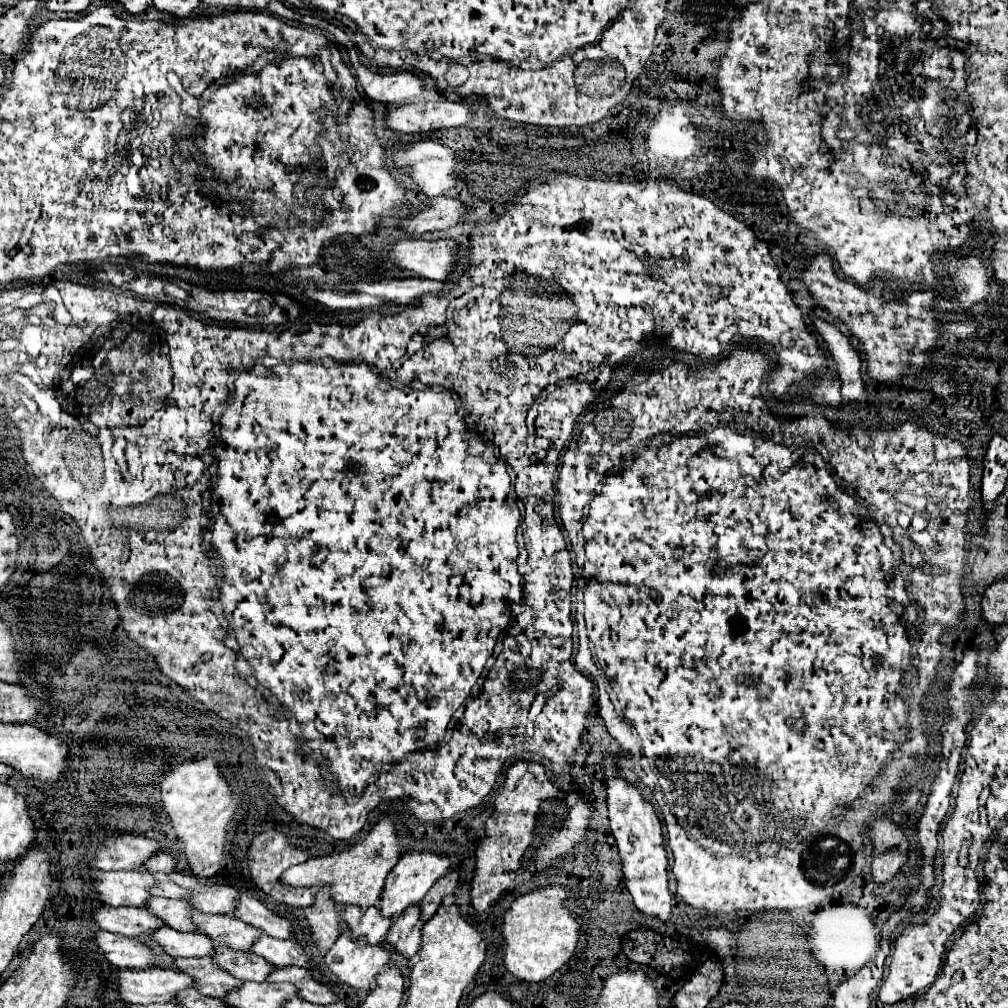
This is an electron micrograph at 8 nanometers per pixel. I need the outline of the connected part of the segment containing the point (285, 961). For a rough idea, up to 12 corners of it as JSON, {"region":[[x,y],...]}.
{"region":[[261,935],[251,953],[275,967],[307,967],[295,941]]}

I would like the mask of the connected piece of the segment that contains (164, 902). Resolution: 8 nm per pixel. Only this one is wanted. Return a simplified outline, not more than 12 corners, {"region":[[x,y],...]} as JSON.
{"region":[[149,897],[145,909],[167,927],[195,931],[181,899]]}

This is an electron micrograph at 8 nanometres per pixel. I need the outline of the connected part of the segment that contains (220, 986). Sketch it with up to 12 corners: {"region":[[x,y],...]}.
{"region":[[211,957],[173,959],[205,997],[223,997],[239,979],[215,969]]}

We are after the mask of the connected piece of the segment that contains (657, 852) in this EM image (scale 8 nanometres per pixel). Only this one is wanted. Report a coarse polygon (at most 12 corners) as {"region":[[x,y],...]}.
{"region":[[605,757],[607,807],[635,907],[671,919],[661,823]]}

